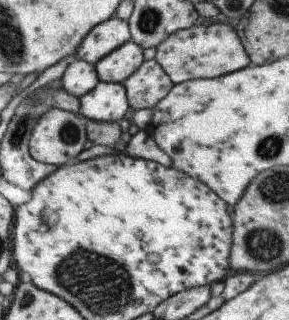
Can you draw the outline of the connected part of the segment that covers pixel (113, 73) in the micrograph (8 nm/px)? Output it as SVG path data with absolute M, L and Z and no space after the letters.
M129 39L93 65L100 81L122 83L143 61L142 48Z

